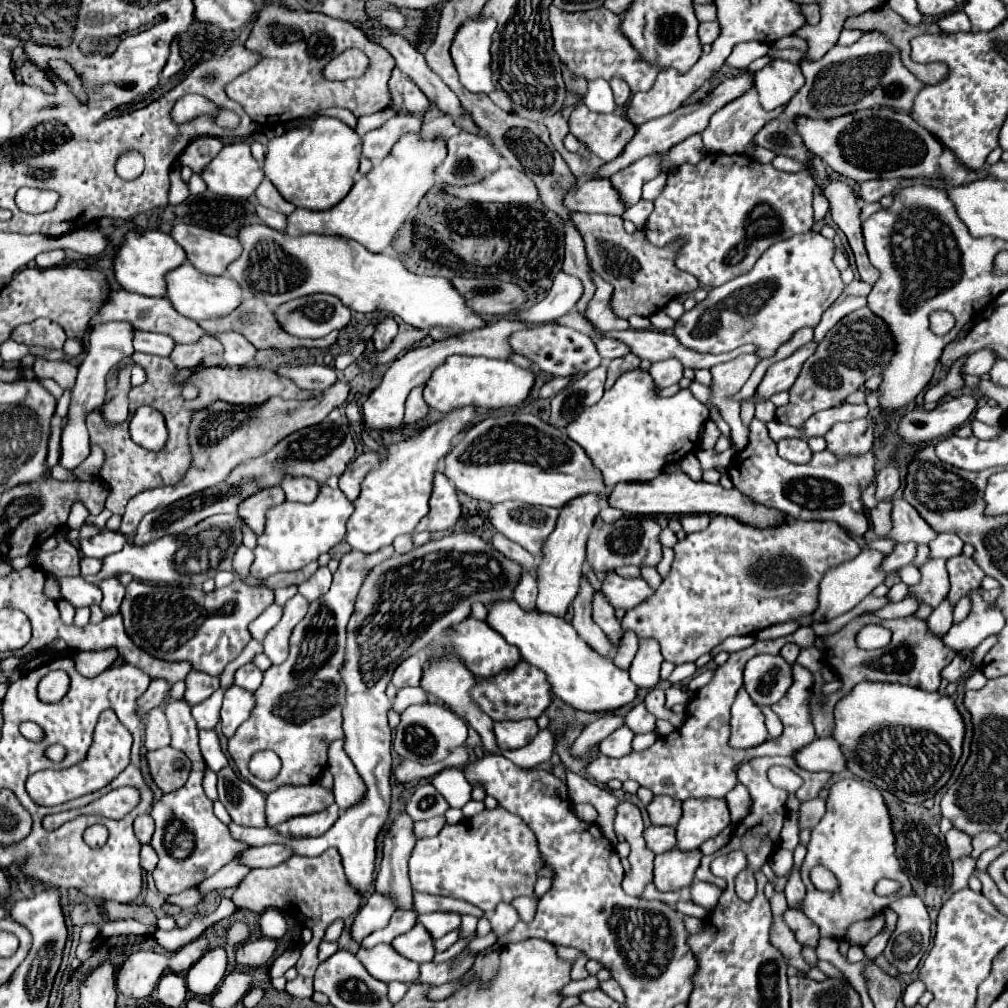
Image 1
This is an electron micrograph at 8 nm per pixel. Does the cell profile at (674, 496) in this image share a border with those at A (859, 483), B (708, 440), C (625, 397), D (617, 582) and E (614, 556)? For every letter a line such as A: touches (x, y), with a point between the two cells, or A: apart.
A: touches (758, 503)
B: apart
C: touches (634, 481)
D: apart
E: touches (639, 515)

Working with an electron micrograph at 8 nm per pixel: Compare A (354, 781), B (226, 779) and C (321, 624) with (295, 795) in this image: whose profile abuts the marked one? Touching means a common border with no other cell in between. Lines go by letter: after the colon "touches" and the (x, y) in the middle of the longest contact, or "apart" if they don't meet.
A: touches (333, 795)
B: touches (265, 810)
C: touches (291, 784)

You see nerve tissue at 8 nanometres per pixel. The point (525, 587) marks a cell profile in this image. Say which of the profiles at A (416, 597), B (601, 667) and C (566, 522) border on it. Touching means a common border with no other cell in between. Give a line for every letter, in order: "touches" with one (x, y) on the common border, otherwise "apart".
A: touches (515, 584)
B: touches (521, 606)
C: touches (537, 589)

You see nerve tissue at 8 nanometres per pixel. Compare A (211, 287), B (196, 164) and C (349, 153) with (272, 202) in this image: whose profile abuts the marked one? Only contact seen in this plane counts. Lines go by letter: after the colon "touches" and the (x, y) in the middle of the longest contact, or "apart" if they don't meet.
A: apart
B: apart
C: touches (279, 192)

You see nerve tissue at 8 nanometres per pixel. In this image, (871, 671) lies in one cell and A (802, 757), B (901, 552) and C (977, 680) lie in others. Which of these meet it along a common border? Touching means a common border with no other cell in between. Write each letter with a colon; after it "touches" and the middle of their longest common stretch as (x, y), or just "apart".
A: touches (824, 737)
B: apart
C: apart

